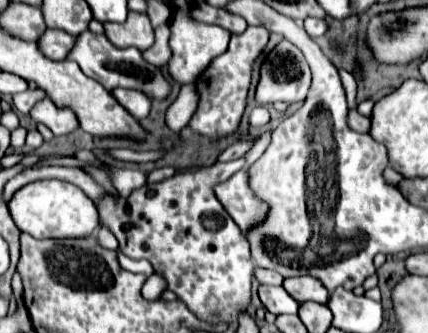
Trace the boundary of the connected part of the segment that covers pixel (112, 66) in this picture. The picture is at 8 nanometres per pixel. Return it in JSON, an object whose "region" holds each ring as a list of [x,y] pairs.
{"region":[[[85,31],[77,37],[75,49],[69,55],[71,61],[79,63],[81,71],[99,81],[107,91],[115,89],[115,87],[123,87],[123,89],[137,89],[141,93],[145,93],[151,99],[157,101],[165,101],[171,95],[171,83],[163,77],[161,69],[147,63],[143,59],[143,53],[135,47],[127,47],[127,49],[117,49],[115,45],[111,45],[111,41],[107,41],[105,35],[95,35],[91,31]]]}

